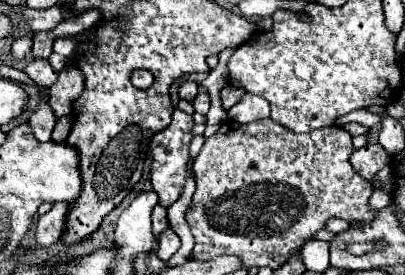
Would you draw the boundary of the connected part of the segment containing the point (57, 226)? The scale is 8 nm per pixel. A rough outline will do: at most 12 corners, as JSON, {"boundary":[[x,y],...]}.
{"boundary":[[67,202],[39,216],[35,248],[49,248],[65,230]]}

